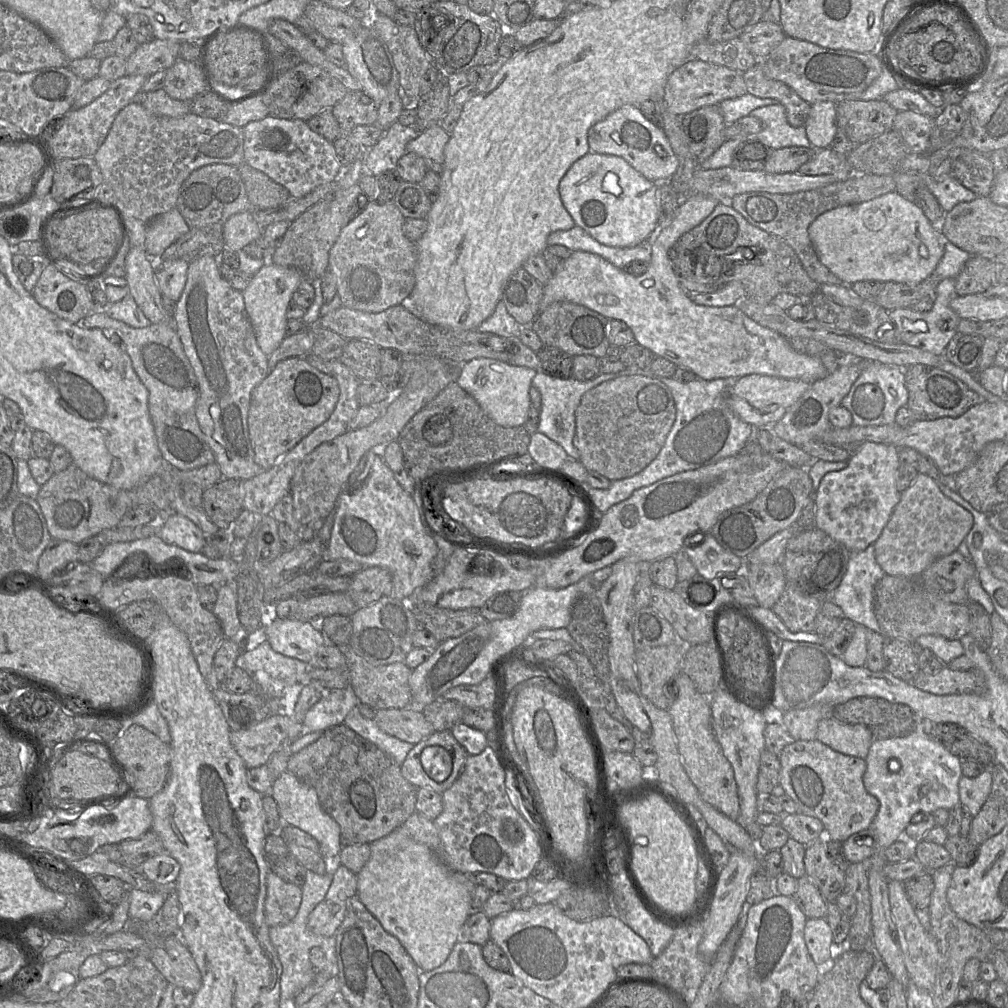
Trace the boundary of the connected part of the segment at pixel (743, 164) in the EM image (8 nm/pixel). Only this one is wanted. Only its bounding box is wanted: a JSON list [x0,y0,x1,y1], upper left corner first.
[731,134,774,170]

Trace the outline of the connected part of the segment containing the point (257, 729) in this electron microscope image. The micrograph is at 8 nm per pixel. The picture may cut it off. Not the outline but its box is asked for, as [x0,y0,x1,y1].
[230,713,304,768]

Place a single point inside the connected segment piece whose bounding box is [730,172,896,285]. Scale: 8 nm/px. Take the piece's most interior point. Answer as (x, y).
(788, 216)

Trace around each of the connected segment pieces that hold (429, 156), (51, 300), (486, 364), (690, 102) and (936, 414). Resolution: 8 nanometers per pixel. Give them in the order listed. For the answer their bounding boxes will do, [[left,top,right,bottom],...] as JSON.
[[406,123,449,175],[31,264,95,323],[456,358,537,427],[665,59,748,115],[904,364,985,421]]

